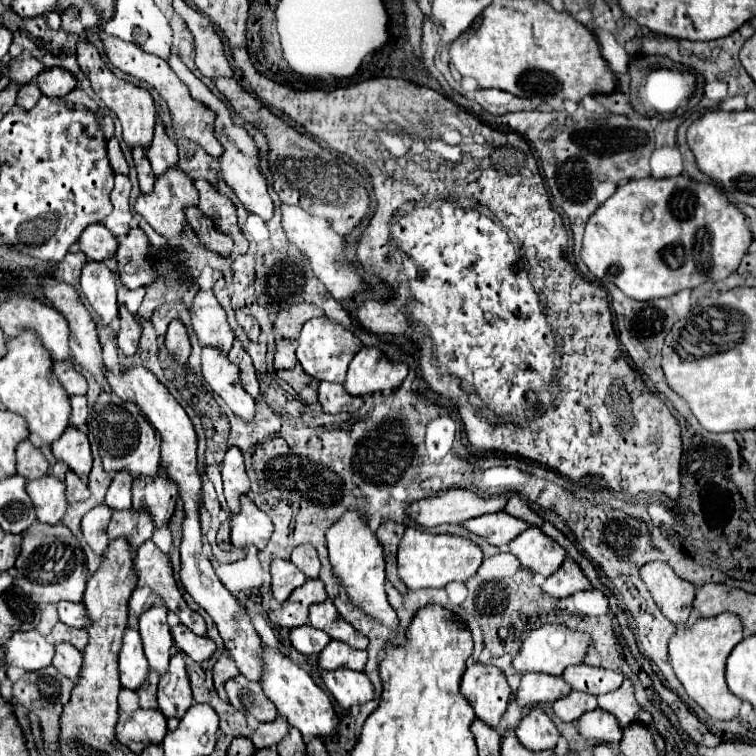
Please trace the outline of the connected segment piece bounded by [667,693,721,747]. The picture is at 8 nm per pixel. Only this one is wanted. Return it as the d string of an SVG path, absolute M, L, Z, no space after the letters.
M667 693L667 695L673 697L673 701L669 699L669 707L671 707L673 713L677 715L677 719L679 719L679 723L681 723L681 729L683 729L697 745L713 747L713 745L717 745L717 743L721 741L717 735L711 735L711 733L705 729L705 725L687 709L687 705L685 705L679 697L675 697L673 693Z

